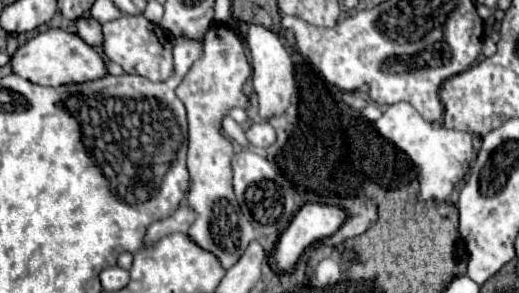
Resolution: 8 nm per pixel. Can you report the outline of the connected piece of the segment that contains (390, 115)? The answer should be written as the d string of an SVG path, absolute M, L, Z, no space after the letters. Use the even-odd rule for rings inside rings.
M398 102L388 106L382 116L376 120L378 132L394 142L402 152L410 156L410 160L418 166L420 172L420 200L448 200L456 182L468 170L468 162L472 158L472 138L468 132L448 130L444 126L434 126L426 122L408 102Z

